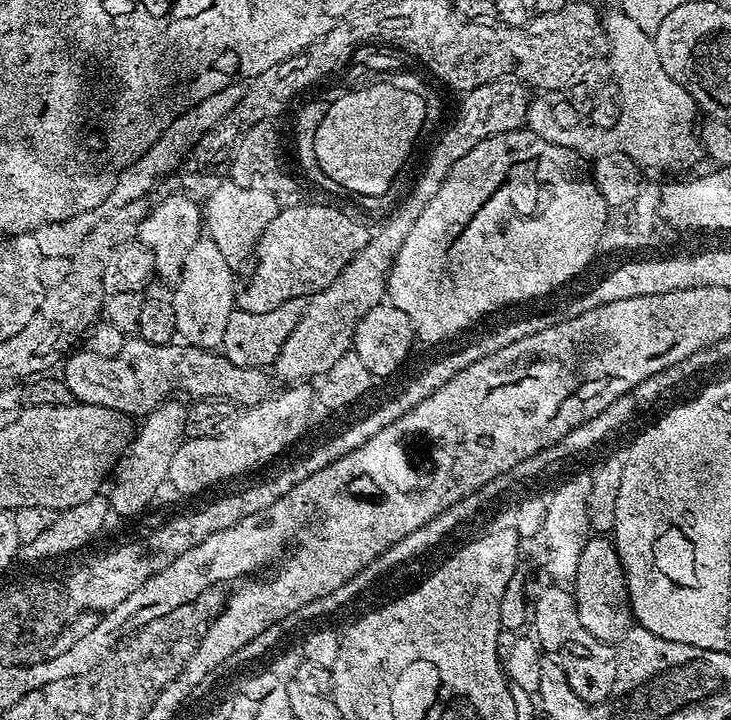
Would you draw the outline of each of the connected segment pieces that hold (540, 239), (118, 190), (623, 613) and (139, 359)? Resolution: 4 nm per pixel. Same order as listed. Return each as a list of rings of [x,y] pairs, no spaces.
[[[527,130],[494,134],[494,138],[486,138],[486,142],[474,146],[474,150],[466,154],[466,158],[458,158],[442,186],[438,186],[438,194],[434,194],[434,198],[426,202],[422,214],[418,214],[418,220],[414,222],[414,226],[410,226],[410,234],[406,234],[406,242],[402,242],[402,250],[398,250],[388,275],[387,299],[392,307],[402,310],[402,314],[410,318],[411,331],[417,341],[425,340],[428,344],[436,344],[439,340],[448,340],[451,336],[458,335],[463,328],[470,327],[475,320],[482,319],[487,312],[492,312],[503,304],[544,296],[547,292],[562,287],[567,280],[574,279],[595,258],[596,251],[600,248],[600,239],[604,236],[604,227],[608,224],[610,207],[595,184],[589,165],[584,163],[585,157],[576,153],[575,147],[567,143],[546,142],[546,138],[538,138],[538,134]]]
[[[240,82],[226,86],[218,94],[210,94],[210,98],[198,102],[198,106],[194,106],[178,118],[174,118],[174,122],[165,130],[162,138],[158,138],[158,142],[154,142],[154,146],[150,146],[150,150],[146,150],[146,154],[142,154],[142,158],[138,158],[138,162],[134,162],[129,168],[122,170],[110,198],[106,198],[106,202],[102,202],[102,206],[98,206],[96,211],[78,214],[74,218],[66,218],[66,222],[52,222],[39,228],[34,235],[38,238],[38,250],[41,256],[70,258],[76,253],[78,246],[82,246],[86,234],[90,234],[90,230],[94,230],[100,217],[108,216],[114,210],[118,210],[118,206],[126,206],[126,202],[145,199],[149,195],[147,192],[171,170],[171,160],[183,161],[191,153],[192,147],[200,141],[200,136],[214,126],[218,126],[218,122],[222,122],[222,118],[226,118],[226,114],[230,114],[230,110],[234,110],[234,106],[238,106],[244,89],[245,85]]]
[[[593,535],[584,546],[582,554],[578,557],[578,568],[574,581],[574,595],[578,618],[582,618],[582,626],[591,634],[597,642],[618,642],[626,634],[628,628],[633,627],[632,603],[628,601],[628,583],[624,577],[624,567],[616,553],[616,545],[607,535]]]
[[[134,336],[125,339],[122,353],[116,357],[104,357],[96,354],[92,349],[83,348],[78,352],[73,351],[63,363],[62,379],[68,385],[73,399],[77,403],[102,406],[114,409],[129,418],[143,418],[152,413],[159,405],[163,404],[176,394],[179,388],[185,388],[197,401],[218,399],[226,400],[231,404],[243,406],[245,409],[253,408],[269,395],[269,373],[263,368],[247,368],[234,366],[219,351],[206,348],[193,348],[180,342],[171,342],[164,345],[150,344]]]

